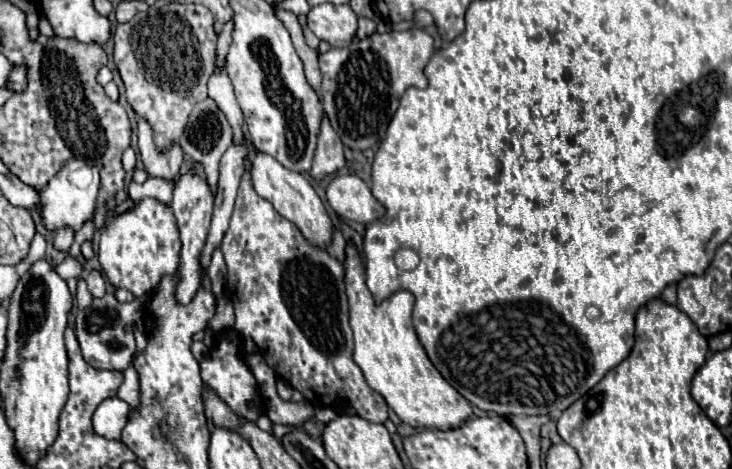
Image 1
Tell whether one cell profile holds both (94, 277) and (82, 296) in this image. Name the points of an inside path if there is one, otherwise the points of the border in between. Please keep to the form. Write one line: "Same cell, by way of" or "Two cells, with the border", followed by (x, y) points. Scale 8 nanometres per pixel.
Two cells, with the border (83, 278), (84, 281), (87, 283), (89, 292), (94, 297)

